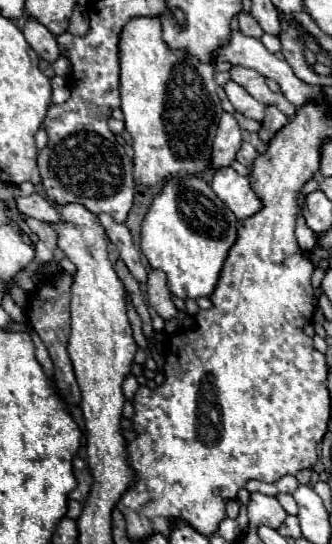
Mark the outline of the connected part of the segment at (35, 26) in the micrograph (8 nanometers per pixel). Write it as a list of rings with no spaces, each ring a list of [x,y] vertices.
[[[33,18],[27,20],[27,24],[23,28],[23,36],[29,42],[29,46],[37,52],[37,56],[47,58],[47,62],[53,64],[61,56],[61,50],[57,46],[55,36],[37,20],[33,20]]]

